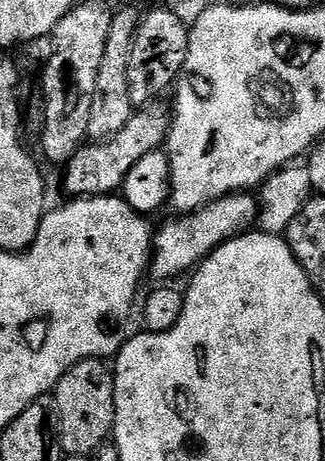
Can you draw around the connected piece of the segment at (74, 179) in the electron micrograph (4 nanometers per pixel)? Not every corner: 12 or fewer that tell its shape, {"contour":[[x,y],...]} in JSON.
{"contour":[[134,110],[68,160],[73,197],[116,192],[135,161],[166,142],[170,116]]}

